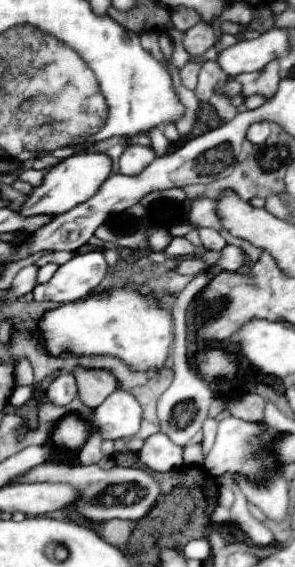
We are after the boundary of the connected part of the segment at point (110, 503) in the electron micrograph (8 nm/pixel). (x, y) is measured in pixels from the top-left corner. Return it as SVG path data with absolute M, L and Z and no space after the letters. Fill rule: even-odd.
M41 464L41 468L33 468L25 480L17 480L19 484L26 482L67 482L75 486L81 492L81 502L77 504L77 510L89 518L91 522L111 520L111 518L123 518L123 520L139 520L143 518L153 504L161 496L161 486L153 478L151 472L141 468L123 468L117 466L113 470L103 470L97 464L93 466L79 466L79 464Z

